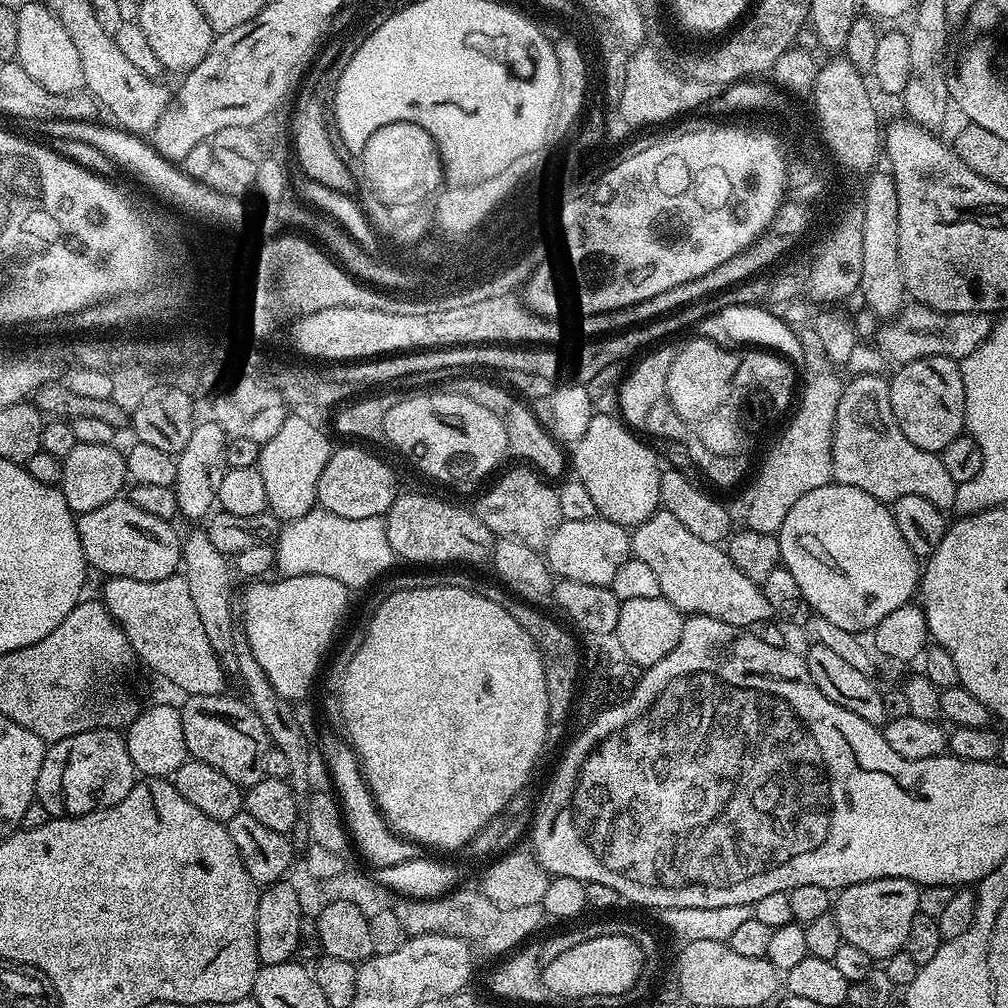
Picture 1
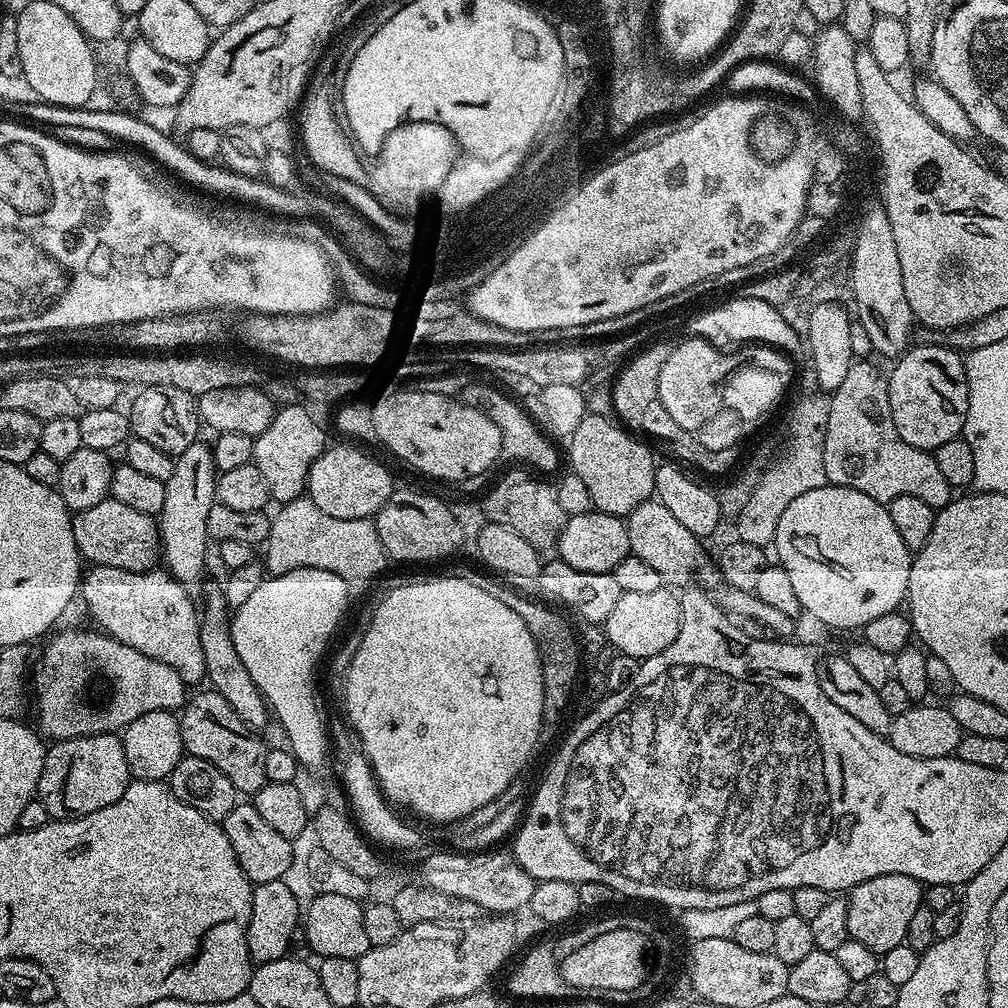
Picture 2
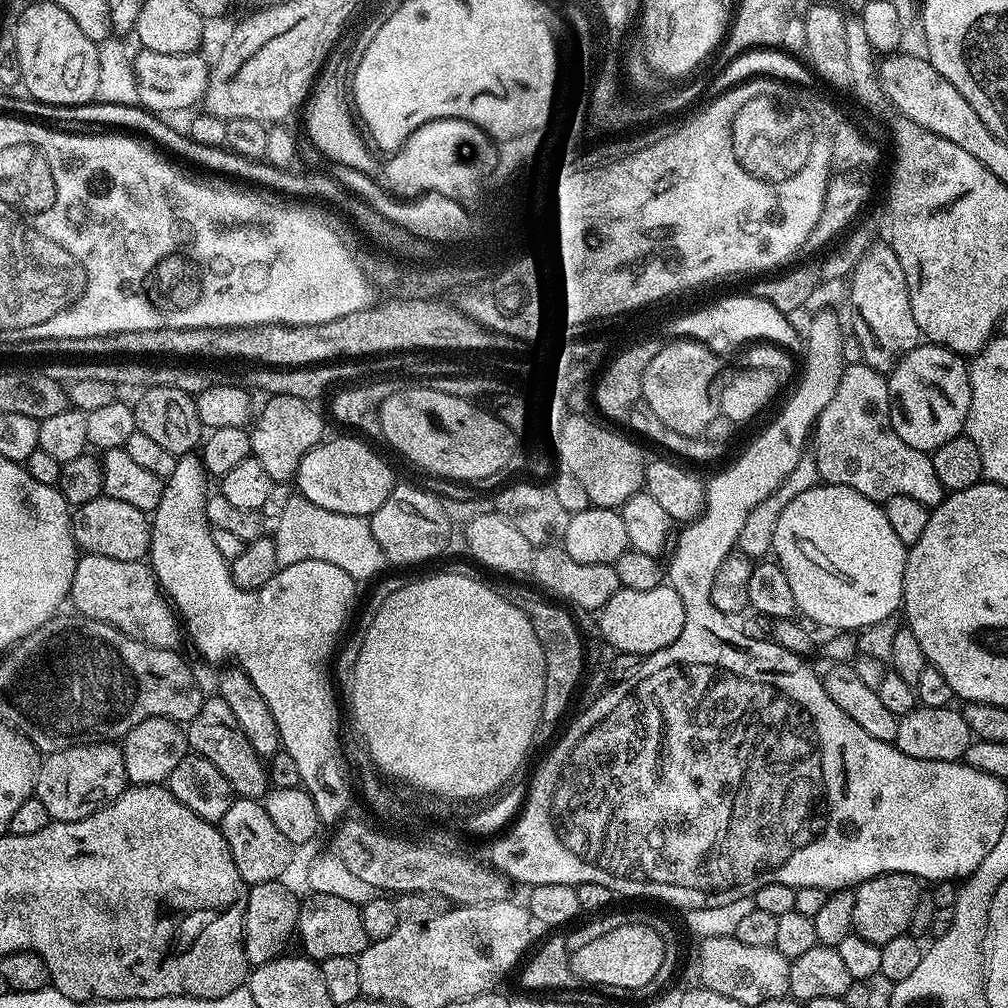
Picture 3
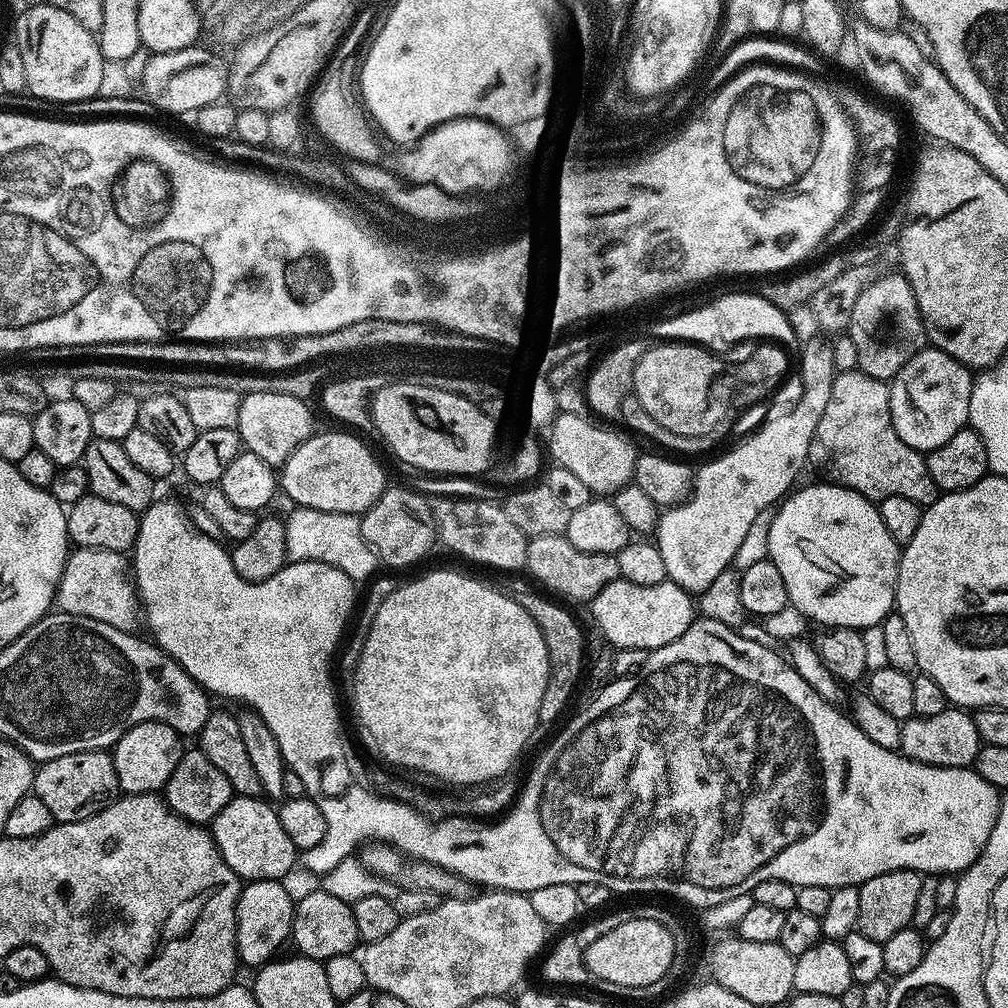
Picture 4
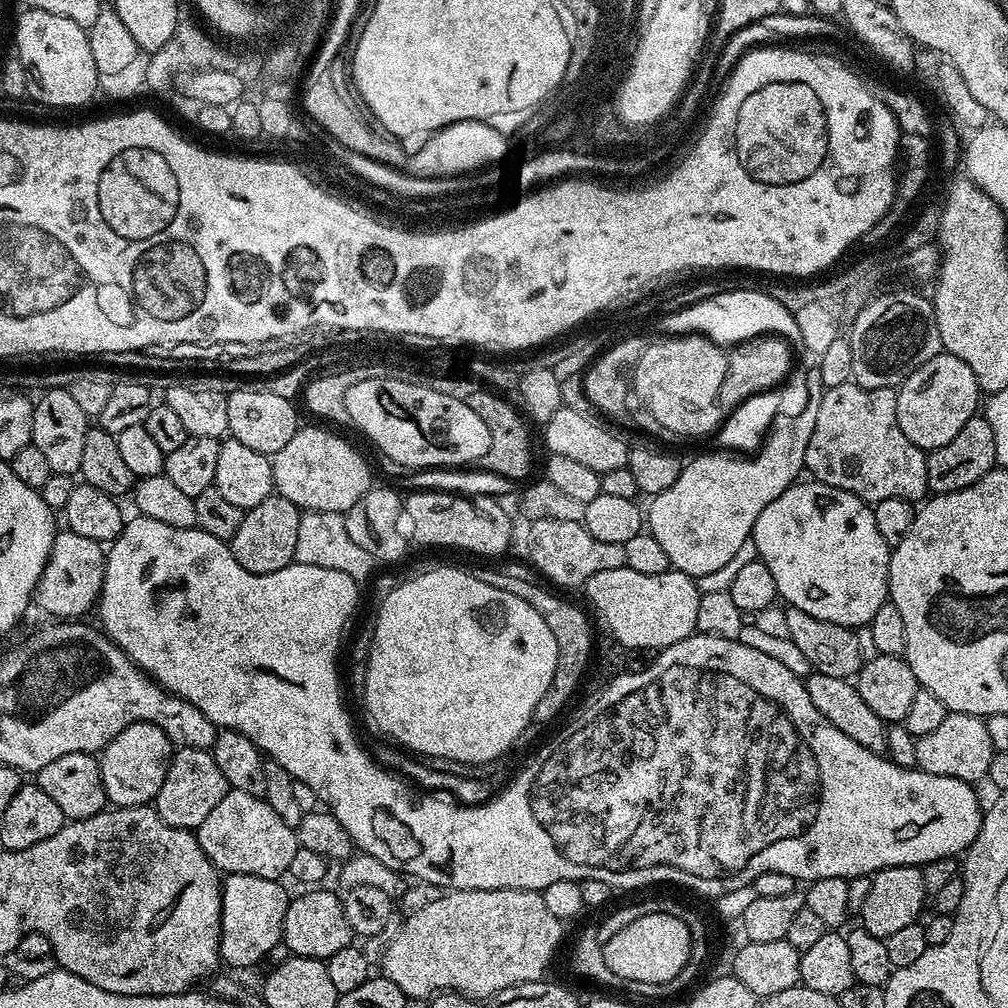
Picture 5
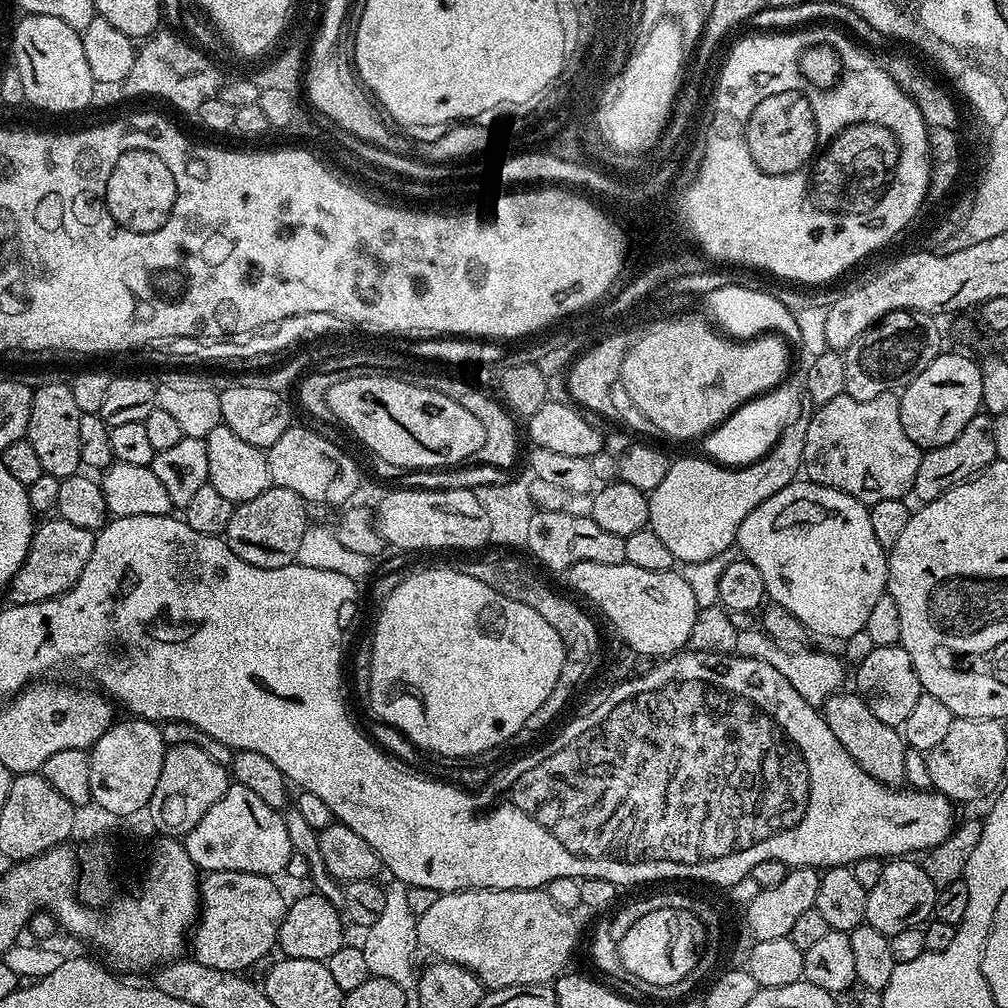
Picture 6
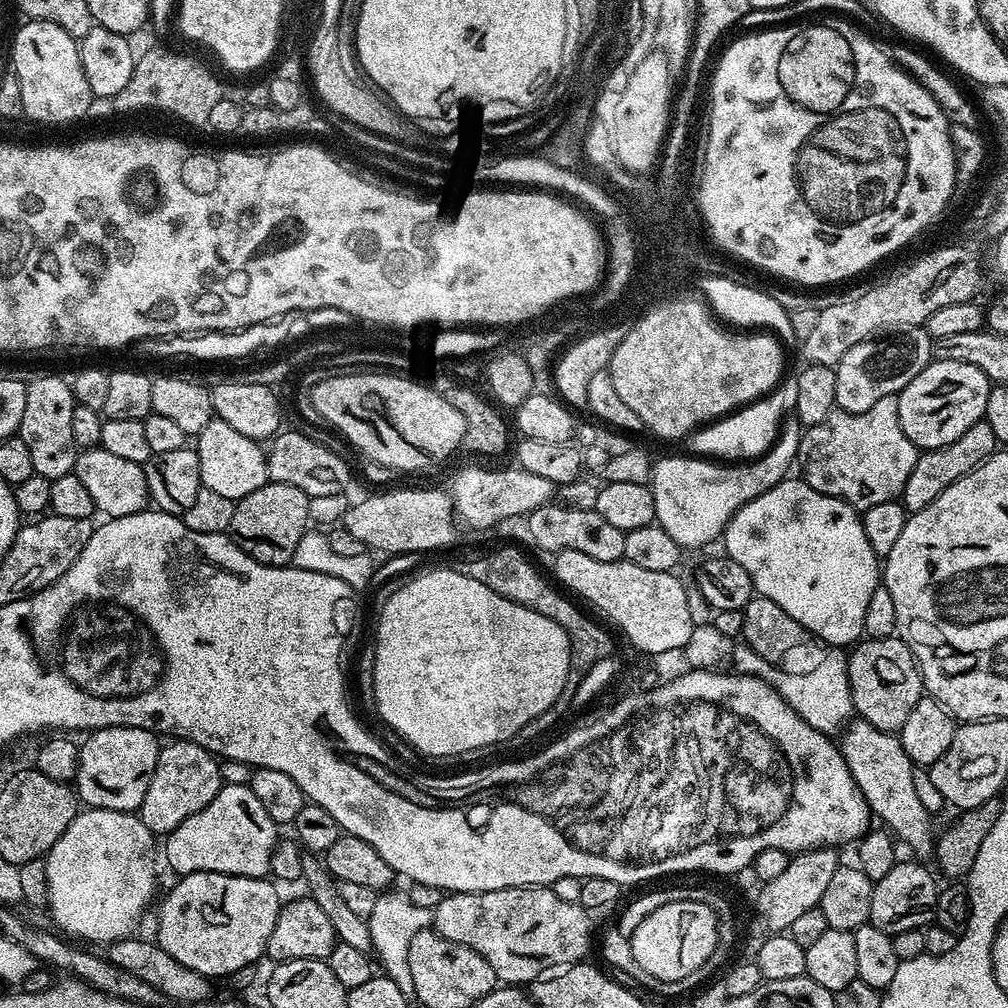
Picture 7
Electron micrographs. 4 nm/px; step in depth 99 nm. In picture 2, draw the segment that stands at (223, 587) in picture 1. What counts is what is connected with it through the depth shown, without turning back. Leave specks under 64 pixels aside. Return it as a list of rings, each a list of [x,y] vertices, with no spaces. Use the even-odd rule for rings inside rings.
[[[219,587],[212,588],[208,592],[208,601],[202,604],[202,658],[206,658],[206,680],[211,691],[222,694],[230,706],[234,706],[234,712],[254,730],[261,730],[270,720],[268,701],[258,690],[250,670],[242,666],[242,658],[238,658],[238,650],[234,646],[234,638],[230,631],[230,605],[224,599],[223,591]]]

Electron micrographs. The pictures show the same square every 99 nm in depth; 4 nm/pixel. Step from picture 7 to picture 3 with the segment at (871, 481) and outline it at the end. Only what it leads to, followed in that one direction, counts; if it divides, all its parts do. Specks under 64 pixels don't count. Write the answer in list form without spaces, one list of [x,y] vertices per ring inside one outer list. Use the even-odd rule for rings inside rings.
[[[845,364],[838,390],[816,419],[810,440],[820,480],[825,484],[845,484],[866,498],[883,502],[898,494],[922,502],[929,510],[944,501],[946,490],[934,474],[931,455],[906,446],[892,425],[888,397],[888,376],[868,364]]]

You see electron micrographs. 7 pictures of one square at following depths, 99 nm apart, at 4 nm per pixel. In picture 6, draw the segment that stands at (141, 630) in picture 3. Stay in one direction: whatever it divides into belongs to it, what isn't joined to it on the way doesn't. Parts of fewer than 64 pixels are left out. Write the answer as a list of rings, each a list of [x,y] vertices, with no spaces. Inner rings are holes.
[[[59,518],[48,520],[37,527],[32,534],[32,545],[10,585],[12,604],[37,604],[69,592],[78,582],[82,570],[86,570],[86,562],[90,562],[90,554],[94,550],[96,537],[90,530],[82,530],[82,526],[73,526],[71,522]]]

